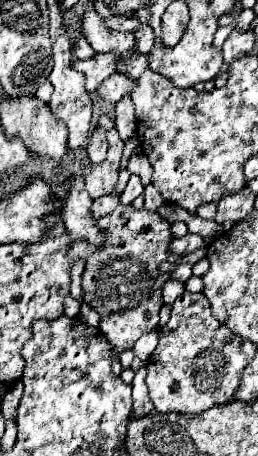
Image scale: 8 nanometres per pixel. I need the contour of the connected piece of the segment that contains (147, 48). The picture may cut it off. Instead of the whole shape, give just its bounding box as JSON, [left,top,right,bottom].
[135,24,155,54]

